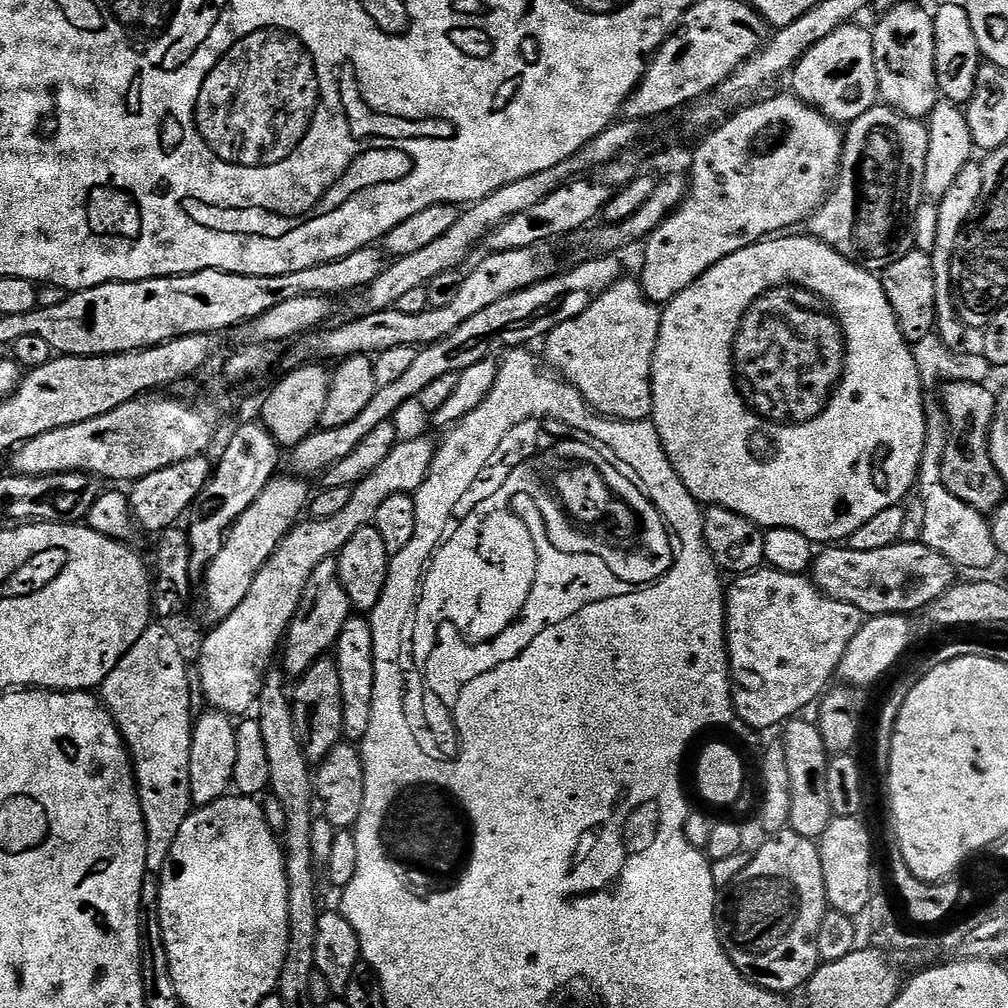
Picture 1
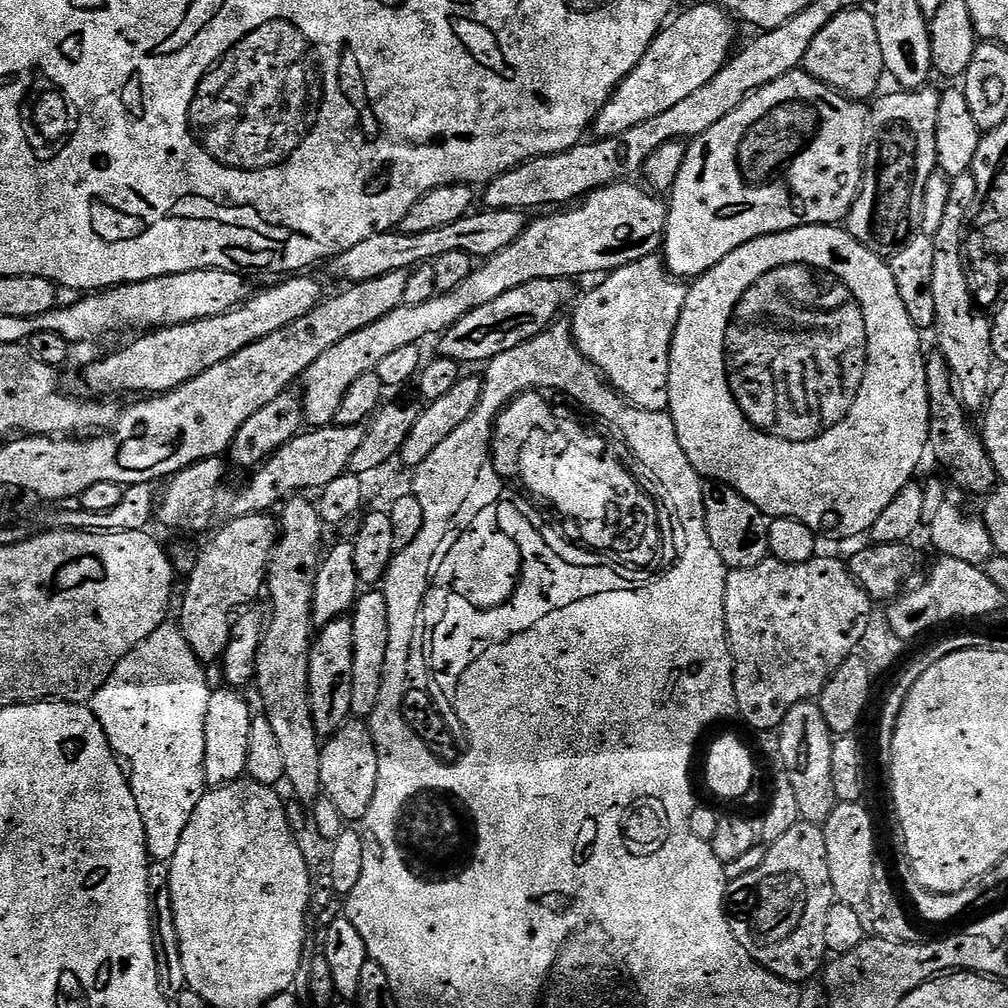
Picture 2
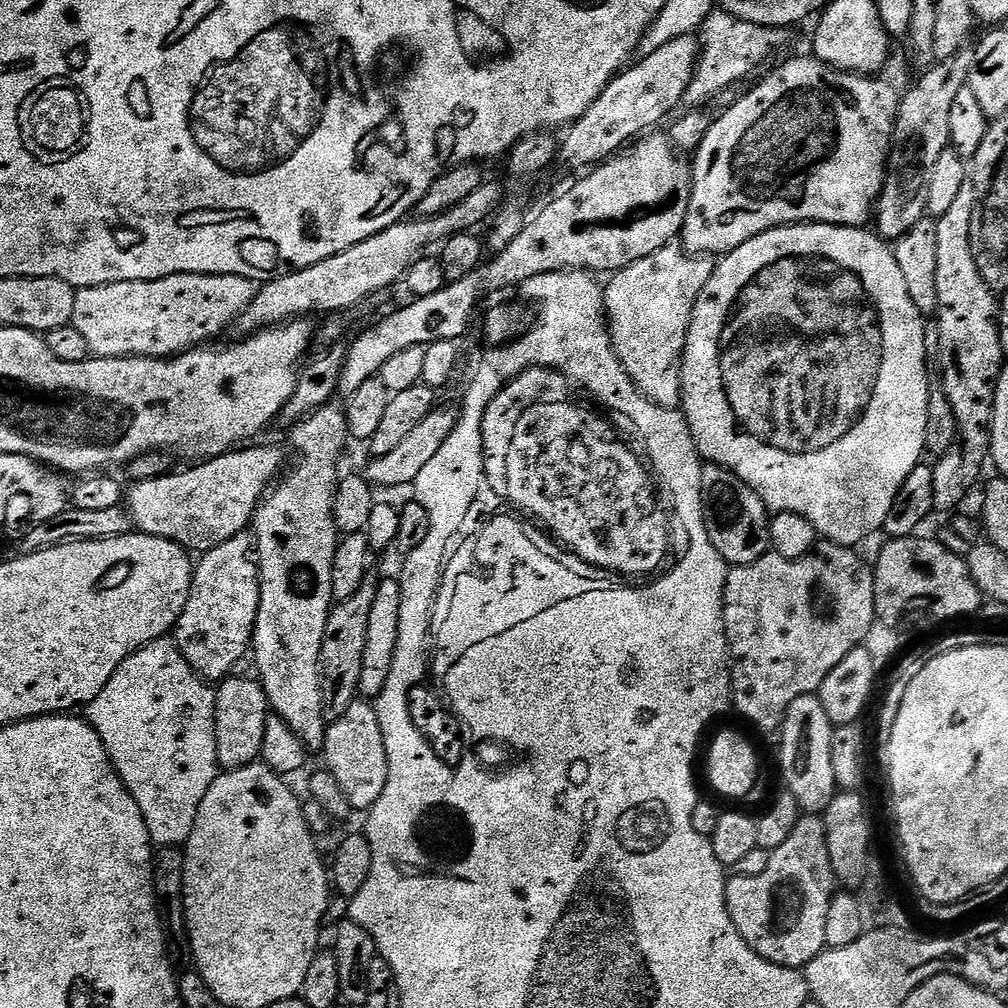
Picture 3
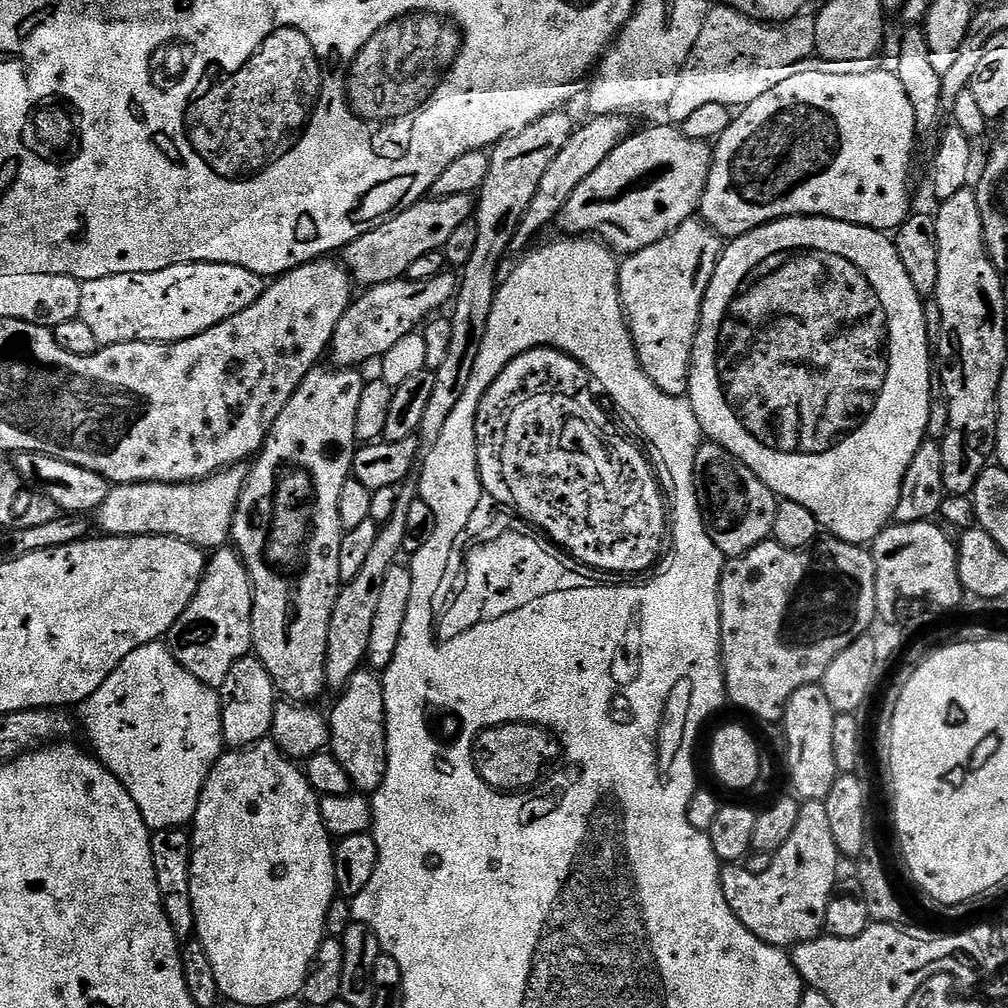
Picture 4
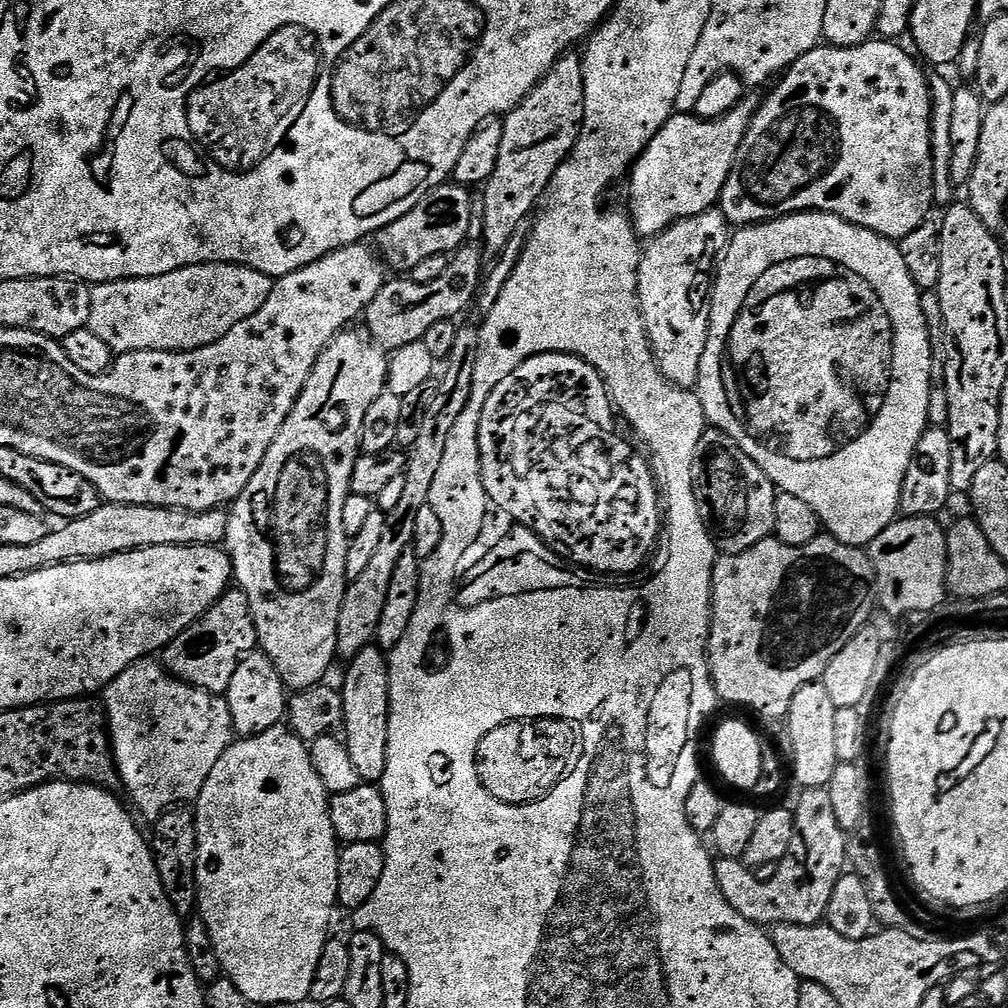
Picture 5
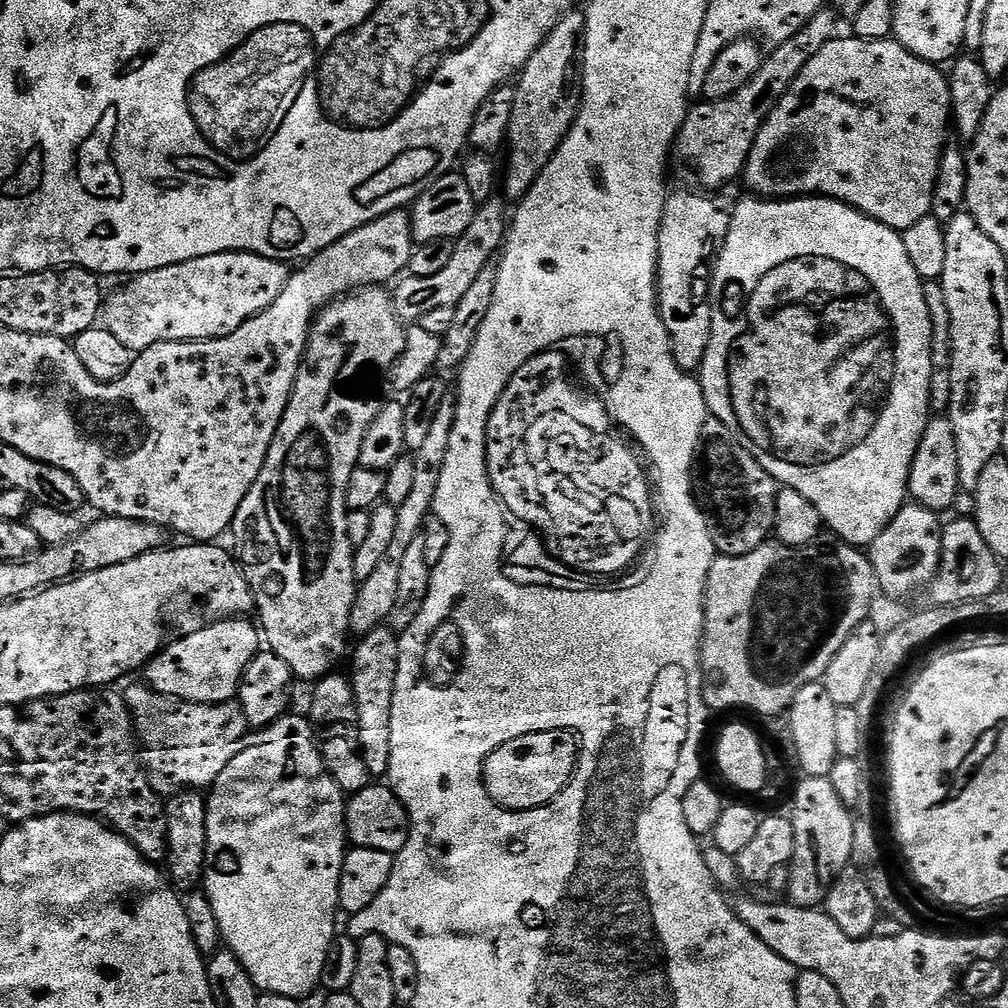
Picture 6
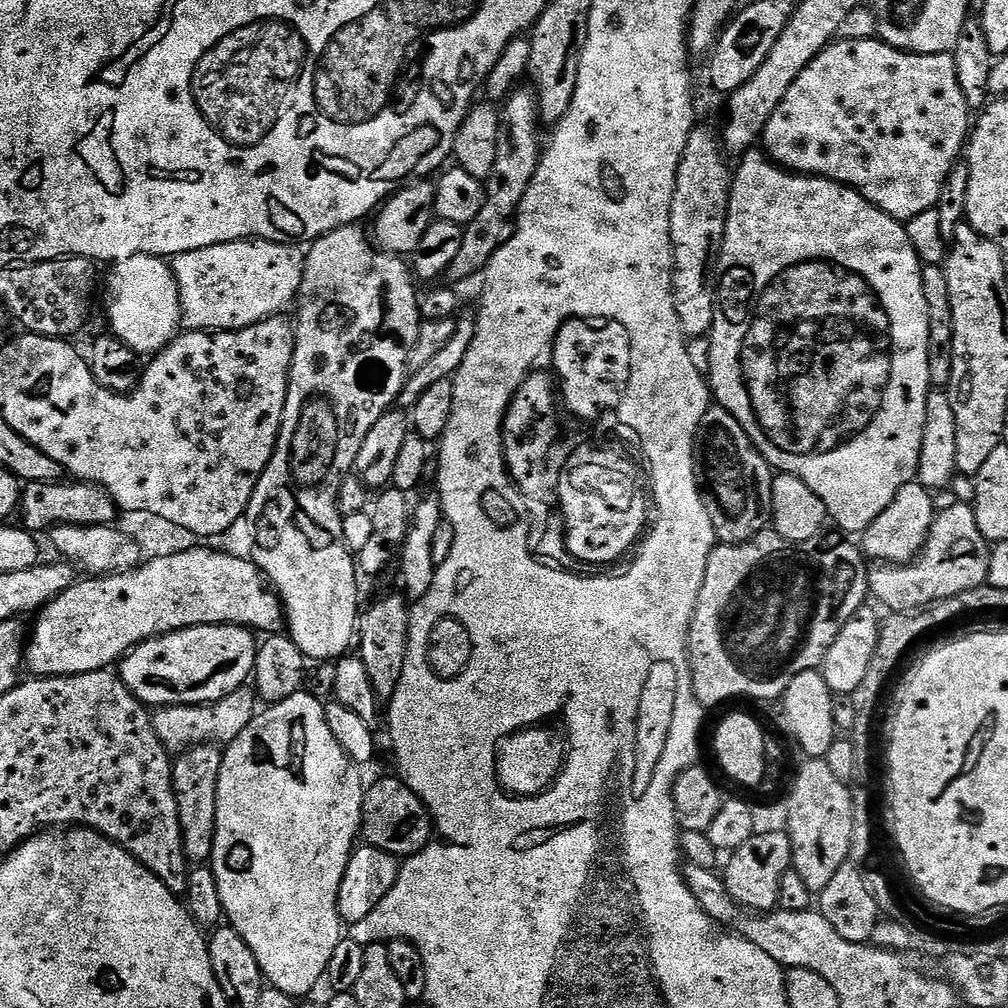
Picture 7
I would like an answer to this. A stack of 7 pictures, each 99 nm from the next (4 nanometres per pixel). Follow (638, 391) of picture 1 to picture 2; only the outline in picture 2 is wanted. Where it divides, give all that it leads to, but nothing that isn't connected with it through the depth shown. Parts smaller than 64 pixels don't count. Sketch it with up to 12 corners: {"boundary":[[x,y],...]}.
{"boundary":[[659,255],[579,297],[576,348],[629,404],[668,412],[689,285]]}

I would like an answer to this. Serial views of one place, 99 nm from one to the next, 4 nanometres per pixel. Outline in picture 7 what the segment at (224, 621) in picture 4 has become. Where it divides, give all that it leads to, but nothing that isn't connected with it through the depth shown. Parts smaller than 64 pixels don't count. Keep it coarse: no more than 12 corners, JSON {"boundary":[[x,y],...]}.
{"boundary":[[239,624],[137,644],[118,675],[145,706],[218,703],[258,640]]}

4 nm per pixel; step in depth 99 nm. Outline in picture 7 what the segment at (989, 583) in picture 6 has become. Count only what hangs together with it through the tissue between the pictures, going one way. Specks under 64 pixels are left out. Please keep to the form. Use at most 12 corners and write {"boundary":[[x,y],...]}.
{"boundary":[[976,509],[937,512],[910,564],[868,570],[873,601],[923,610],[988,583]]}

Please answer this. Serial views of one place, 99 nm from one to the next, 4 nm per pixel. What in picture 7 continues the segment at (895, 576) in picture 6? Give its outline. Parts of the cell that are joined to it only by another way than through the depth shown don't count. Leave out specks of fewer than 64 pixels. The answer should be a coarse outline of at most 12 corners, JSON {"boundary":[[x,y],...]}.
{"boundary":[[913,482],[862,533],[869,561],[910,564],[936,521]]}

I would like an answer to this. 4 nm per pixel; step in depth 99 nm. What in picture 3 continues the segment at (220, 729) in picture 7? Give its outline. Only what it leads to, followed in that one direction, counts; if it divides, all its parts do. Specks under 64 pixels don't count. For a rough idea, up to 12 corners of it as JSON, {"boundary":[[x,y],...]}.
{"boundary":[[175,643],[120,663],[86,719],[156,848],[218,775],[215,691]]}

